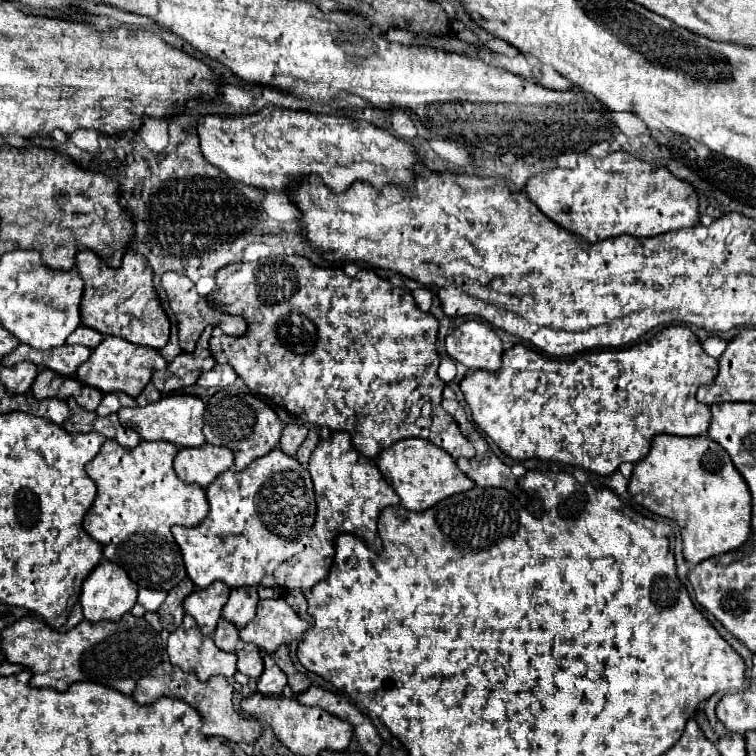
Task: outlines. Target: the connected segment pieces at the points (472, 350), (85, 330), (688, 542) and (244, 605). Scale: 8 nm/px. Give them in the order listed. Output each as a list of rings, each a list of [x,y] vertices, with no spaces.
[[[466,321],[446,337],[448,355],[468,369],[498,371],[502,363],[502,341],[482,321]]]
[[[80,325],[80,329],[76,329],[76,333],[72,333],[72,335],[68,337],[68,343],[70,343],[70,345],[80,343],[80,345],[86,345],[88,349],[94,349],[100,341],[102,341],[102,335],[100,335],[96,329],[86,327],[86,325]]]
[[[656,435],[650,453],[640,463],[634,463],[634,471],[628,481],[628,491],[636,503],[644,505],[656,515],[674,519],[680,525],[684,541],[684,557],[690,565],[698,565],[704,559],[738,551],[750,537],[750,509],[752,509],[750,489],[744,477],[732,465],[728,453],[706,435],[700,437]]]
[[[258,587],[232,589],[230,599],[222,609],[222,617],[232,621],[236,627],[244,627],[256,615],[258,605]]]

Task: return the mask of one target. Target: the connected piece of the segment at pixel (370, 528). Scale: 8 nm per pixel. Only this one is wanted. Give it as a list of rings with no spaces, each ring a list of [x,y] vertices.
[[[334,431],[330,433],[330,437],[322,439],[310,457],[308,471],[312,475],[316,491],[316,523],[310,529],[310,547],[306,547],[296,557],[290,557],[274,571],[278,587],[288,591],[308,591],[328,575],[328,569],[334,561],[334,539],[338,535],[352,533],[366,541],[368,547],[376,547],[376,521],[380,511],[388,505],[400,503],[400,497],[396,497],[396,491],[388,485],[376,463],[368,461],[368,457],[364,457],[362,453],[356,453],[348,433]]]

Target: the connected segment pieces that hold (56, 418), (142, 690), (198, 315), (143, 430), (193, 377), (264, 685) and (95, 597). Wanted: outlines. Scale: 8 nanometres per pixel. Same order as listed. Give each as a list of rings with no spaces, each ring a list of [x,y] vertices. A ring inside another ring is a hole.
[[[46,399],[46,419],[54,421],[54,423],[64,423],[64,419],[70,415],[68,403],[60,401],[60,399]]]
[[[164,661],[160,667],[156,667],[150,675],[142,677],[136,691],[134,691],[134,699],[140,705],[152,705],[154,701],[162,699],[162,697],[174,697],[174,699],[182,699],[188,705],[192,705],[202,717],[204,717],[204,727],[202,733],[210,735],[210,737],[222,737],[226,741],[232,743],[254,743],[262,731],[260,725],[256,721],[248,721],[242,715],[238,715],[232,707],[232,683],[226,677],[212,677],[206,683],[198,681],[194,673],[184,673],[182,669],[170,665],[168,661]]]
[[[164,273],[162,287],[166,291],[170,309],[176,315],[180,347],[182,351],[192,351],[204,327],[218,325],[224,319],[224,313],[222,317],[216,317],[214,311],[196,293],[194,283],[186,275]]]
[[[164,395],[160,397],[160,401],[146,407],[120,409],[118,419],[122,425],[136,429],[144,441],[170,441],[182,447],[196,447],[204,443],[204,433],[202,433],[204,407],[206,407],[204,401],[194,395]]]
[[[208,333],[202,335],[202,339],[198,341],[198,345],[192,353],[180,353],[168,363],[168,367],[164,371],[164,383],[156,385],[162,393],[190,387],[198,381],[200,373],[206,373],[208,369],[216,367],[216,361],[208,349],[206,339],[208,339]]]
[[[262,653],[264,659],[264,673],[258,679],[258,691],[262,695],[282,695],[282,689],[286,685],[284,671],[272,661],[272,655]]]
[[[100,561],[90,573],[90,577],[86,577],[80,593],[80,605],[82,605],[84,617],[92,623],[98,623],[104,619],[120,621],[120,617],[124,617],[134,607],[136,599],[138,599],[136,583],[126,575],[122,567],[118,567],[112,561]]]

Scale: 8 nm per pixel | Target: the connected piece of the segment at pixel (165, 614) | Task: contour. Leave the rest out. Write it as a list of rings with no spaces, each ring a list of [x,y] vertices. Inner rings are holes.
[[[190,579],[180,581],[180,585],[176,585],[176,589],[168,591],[166,601],[164,601],[164,603],[160,605],[160,609],[158,609],[160,621],[162,621],[162,625],[164,625],[168,631],[174,631],[174,629],[182,623],[182,619],[184,619],[182,601],[184,601],[184,597],[188,597],[192,591],[194,591],[194,583],[192,583]]]

